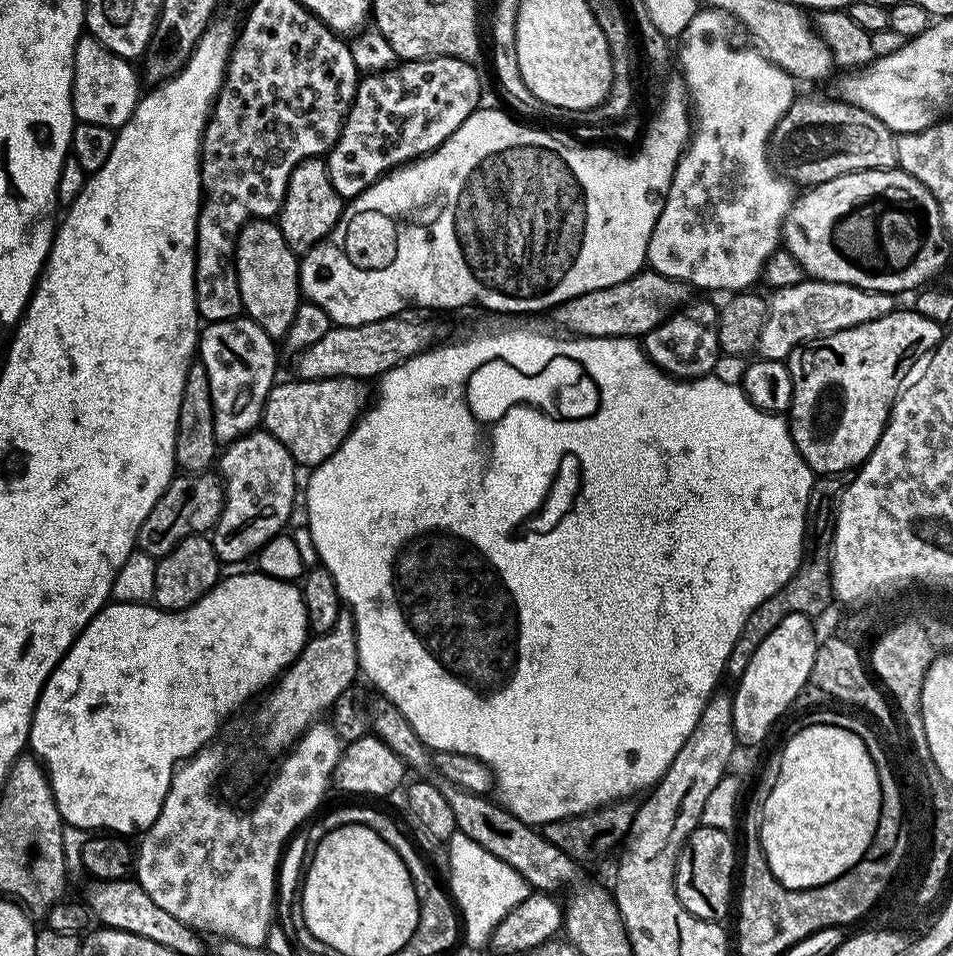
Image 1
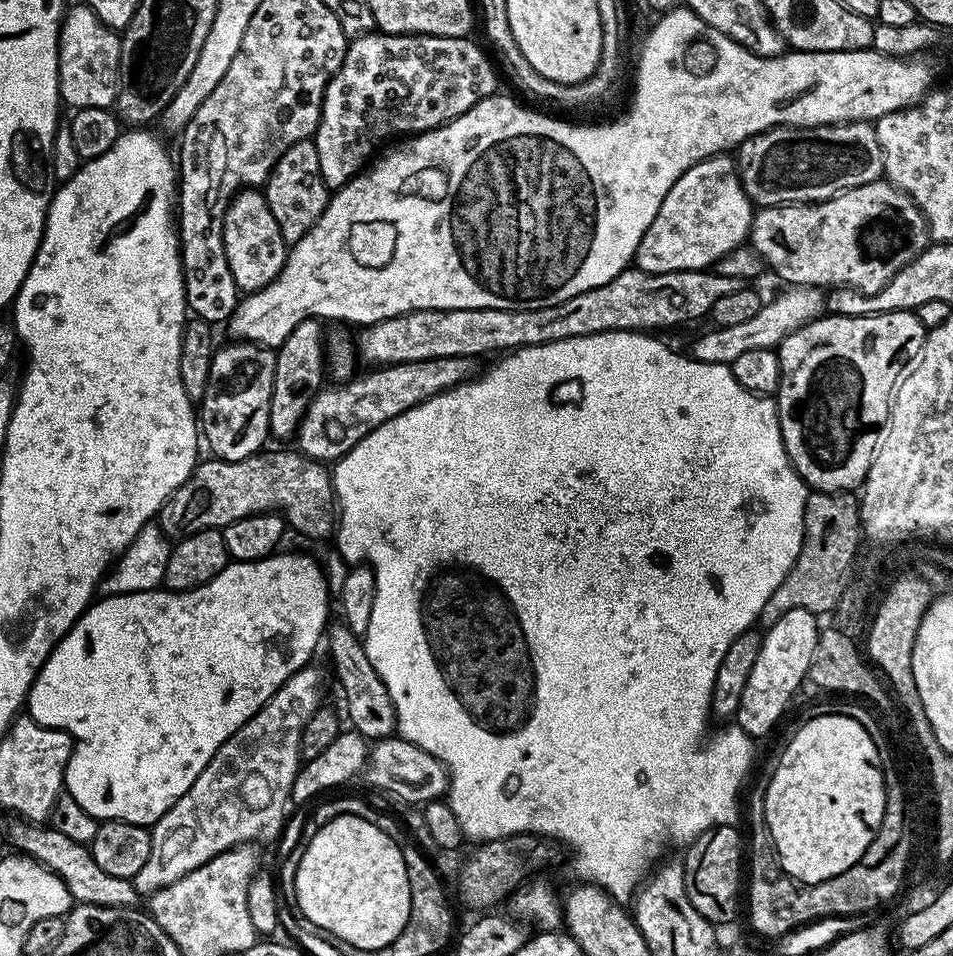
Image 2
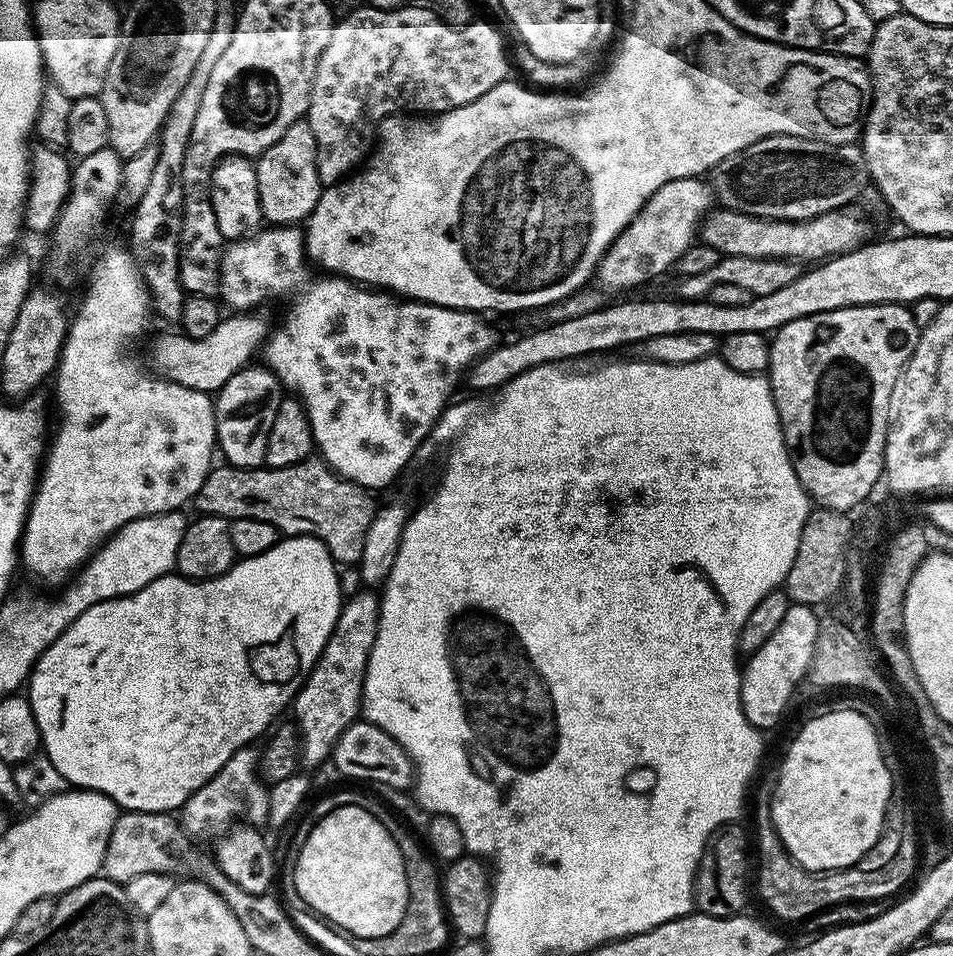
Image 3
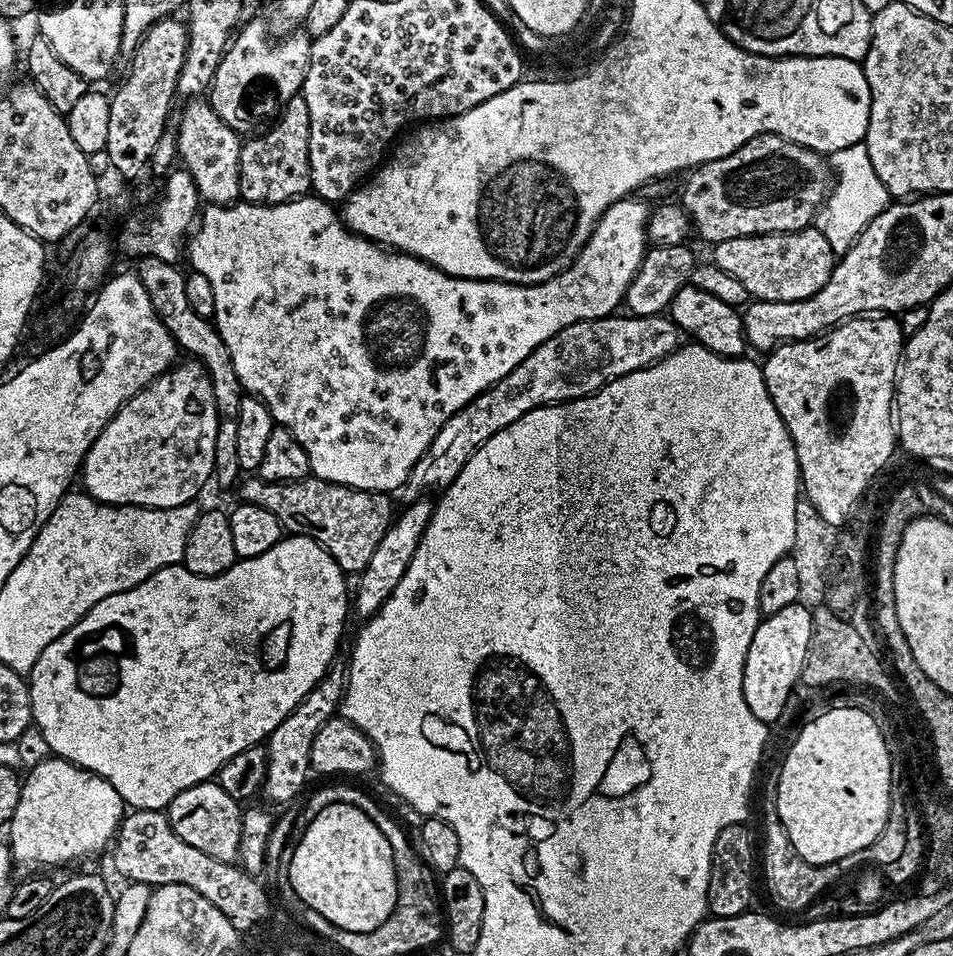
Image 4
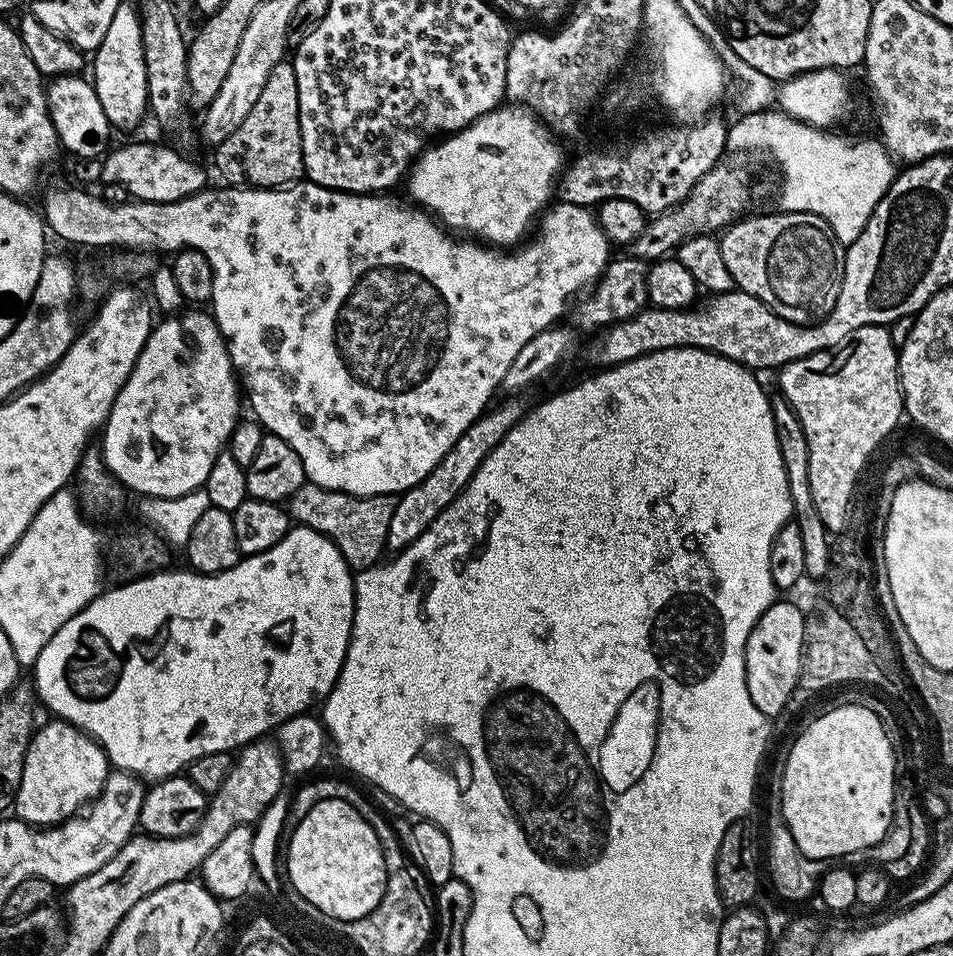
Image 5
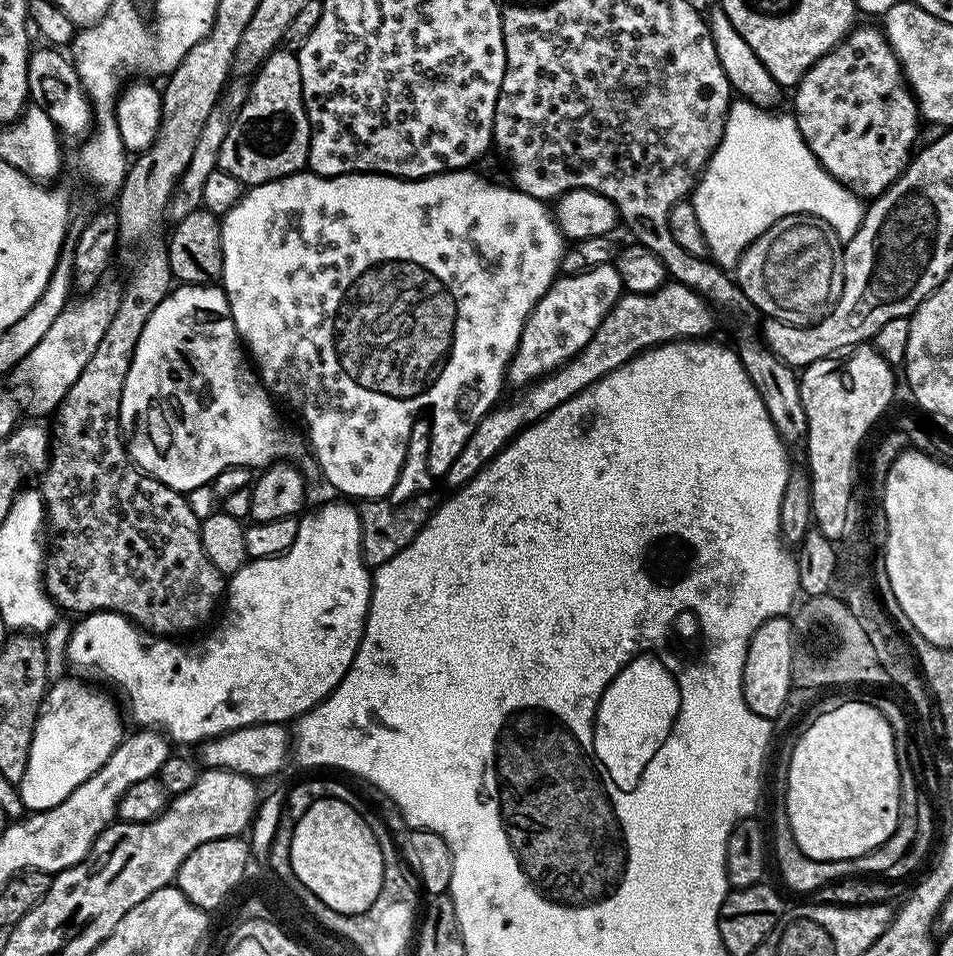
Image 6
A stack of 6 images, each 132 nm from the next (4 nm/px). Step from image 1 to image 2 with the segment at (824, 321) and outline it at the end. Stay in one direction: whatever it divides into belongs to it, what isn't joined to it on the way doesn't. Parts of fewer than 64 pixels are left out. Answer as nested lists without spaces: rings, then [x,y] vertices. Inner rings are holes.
[[[788,286],[783,289],[781,296],[776,296],[772,301],[761,303],[758,314],[747,322],[737,322],[734,326],[709,327],[705,336],[700,336],[692,344],[690,355],[698,362],[711,364],[732,365],[738,354],[746,354],[746,350],[759,348],[779,349],[780,344],[794,330],[806,326],[811,320],[819,320],[826,312],[826,296],[821,289],[807,286]]]

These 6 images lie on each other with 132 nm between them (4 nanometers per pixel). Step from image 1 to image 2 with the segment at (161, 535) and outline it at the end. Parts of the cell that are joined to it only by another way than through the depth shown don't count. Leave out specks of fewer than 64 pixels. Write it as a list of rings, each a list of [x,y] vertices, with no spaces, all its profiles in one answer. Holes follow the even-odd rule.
[[[299,450],[293,452],[268,452],[257,454],[245,460],[201,459],[195,470],[174,490],[174,494],[160,507],[158,527],[169,541],[182,540],[198,530],[218,528],[223,530],[234,522],[257,514],[279,514],[284,517],[287,527],[304,536],[328,536],[334,532],[334,493],[332,473],[319,460],[311,460]]]

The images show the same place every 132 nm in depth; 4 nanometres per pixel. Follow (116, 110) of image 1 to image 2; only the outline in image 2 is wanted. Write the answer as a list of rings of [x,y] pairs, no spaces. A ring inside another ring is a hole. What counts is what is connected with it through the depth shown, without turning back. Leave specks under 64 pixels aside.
[[[87,6],[69,7],[60,26],[58,50],[60,98],[69,109],[111,109],[120,89],[120,36],[97,18]]]

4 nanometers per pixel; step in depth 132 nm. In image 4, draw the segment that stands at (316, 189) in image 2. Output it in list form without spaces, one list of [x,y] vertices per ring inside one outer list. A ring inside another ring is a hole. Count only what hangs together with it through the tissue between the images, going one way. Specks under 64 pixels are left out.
[[[303,95],[290,98],[288,104],[281,107],[274,123],[267,130],[245,139],[240,145],[240,194],[250,204],[281,204],[287,200],[295,200],[303,196],[311,189],[312,179],[310,178],[310,110],[306,110],[306,102]]]

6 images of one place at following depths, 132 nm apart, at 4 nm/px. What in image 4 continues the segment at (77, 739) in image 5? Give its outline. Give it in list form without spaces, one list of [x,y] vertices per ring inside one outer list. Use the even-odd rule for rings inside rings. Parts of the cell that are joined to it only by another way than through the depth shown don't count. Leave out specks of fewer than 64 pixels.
[[[47,758],[27,769],[23,777],[18,810],[14,810],[14,818],[6,825],[6,843],[11,848],[13,861],[17,865],[25,864],[28,870],[39,869],[36,868],[39,864],[68,864],[71,860],[92,856],[103,848],[105,851],[125,815],[126,805],[123,798],[118,794],[118,790],[114,790],[114,786],[110,786],[106,778],[89,772],[87,768],[79,768],[69,760]]]

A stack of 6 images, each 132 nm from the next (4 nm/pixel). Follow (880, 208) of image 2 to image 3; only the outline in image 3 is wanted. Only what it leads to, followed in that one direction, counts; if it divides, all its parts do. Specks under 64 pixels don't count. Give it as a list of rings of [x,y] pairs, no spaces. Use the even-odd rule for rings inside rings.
[[[717,207],[704,217],[704,223],[699,225],[699,243],[706,246],[714,246],[721,257],[738,256],[740,258],[766,258],[767,260],[812,260],[808,262],[823,262],[832,259],[833,256],[841,256],[843,252],[852,252],[859,248],[868,228],[852,213],[852,210],[837,210],[816,216],[812,220],[767,220],[757,216],[747,216],[741,212],[735,212],[729,208]]]

